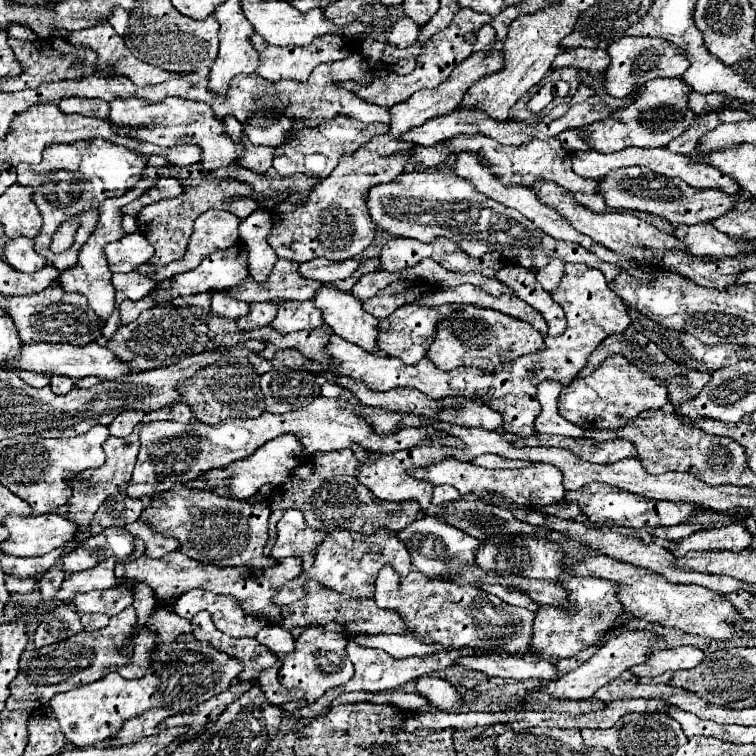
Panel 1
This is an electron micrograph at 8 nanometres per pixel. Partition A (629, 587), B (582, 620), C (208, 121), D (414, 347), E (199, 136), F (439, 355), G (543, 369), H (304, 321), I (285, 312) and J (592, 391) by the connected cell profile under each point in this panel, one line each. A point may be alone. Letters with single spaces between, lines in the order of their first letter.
A
B
C E
D
F
G
H I
J

